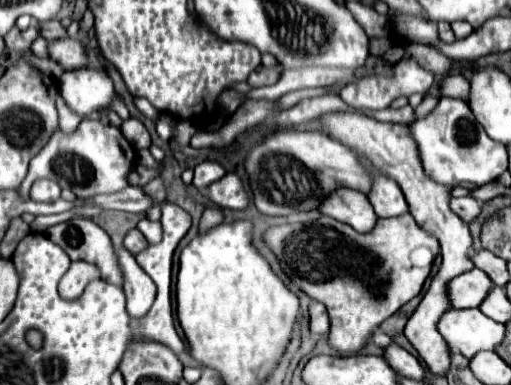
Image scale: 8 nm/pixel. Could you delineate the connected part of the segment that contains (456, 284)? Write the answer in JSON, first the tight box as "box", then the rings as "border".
{"box":[450,268,494,308],"border":[[[474,268],[466,274],[460,274],[450,282],[450,302],[452,308],[478,308],[484,298],[490,294],[494,282],[486,272]]]}

